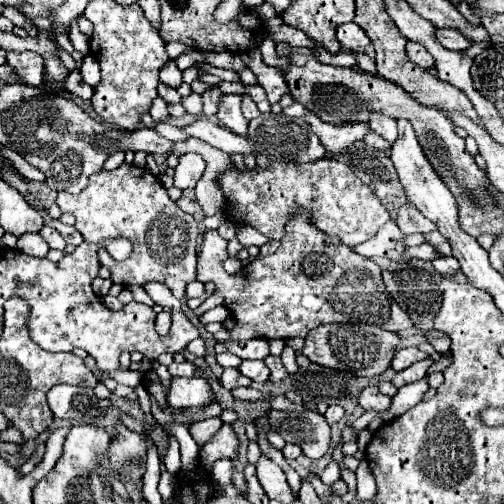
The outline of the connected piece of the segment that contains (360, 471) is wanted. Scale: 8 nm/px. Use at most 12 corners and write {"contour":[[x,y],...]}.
{"contour":[[366,460],[356,468],[358,498],[372,500],[376,482]]}

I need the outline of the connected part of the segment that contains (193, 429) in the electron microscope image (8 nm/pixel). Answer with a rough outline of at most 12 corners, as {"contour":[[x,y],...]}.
{"contour":[[220,418],[190,424],[198,446],[208,442],[222,426]]}

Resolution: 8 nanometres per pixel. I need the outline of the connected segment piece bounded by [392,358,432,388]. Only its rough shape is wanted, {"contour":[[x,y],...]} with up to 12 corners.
{"contour":[[432,360],[412,364],[396,372],[392,384],[402,388],[410,382],[422,380]]}

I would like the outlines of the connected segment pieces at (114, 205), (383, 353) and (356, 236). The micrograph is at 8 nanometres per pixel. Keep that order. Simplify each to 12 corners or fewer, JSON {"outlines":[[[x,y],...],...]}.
{"outlines":[[[146,168],[90,176],[56,204],[86,242],[118,234],[98,260],[114,284],[196,280],[198,223]],[[324,324],[302,354],[320,366],[378,376],[398,334],[370,324]],[[348,164],[220,176],[230,212],[270,240],[304,208],[356,246],[390,220]]]}

